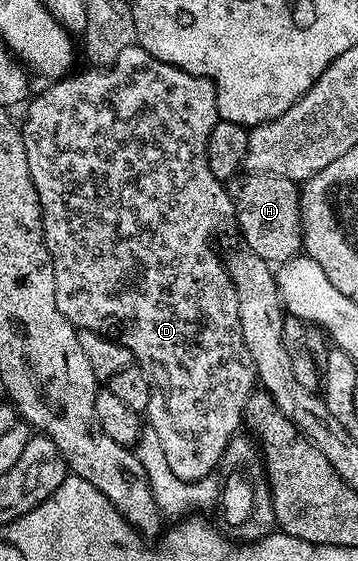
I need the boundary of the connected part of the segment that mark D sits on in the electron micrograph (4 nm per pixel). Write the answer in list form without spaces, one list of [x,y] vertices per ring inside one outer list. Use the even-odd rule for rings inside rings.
[[[137,46],[123,50],[120,58],[116,58],[116,62],[110,67],[90,71],[94,72],[82,72],[79,76],[68,74],[47,83],[50,85],[34,101],[31,99],[25,105],[26,121],[21,121],[20,124],[28,170],[34,189],[38,191],[38,202],[42,206],[42,234],[54,260],[56,306],[60,314],[68,318],[68,322],[78,326],[83,323],[82,300],[107,300],[110,304],[119,300],[114,312],[118,315],[118,328],[122,331],[120,343],[134,355],[137,367],[144,370],[150,383],[150,401],[144,413],[149,431],[154,432],[156,438],[160,438],[164,458],[168,458],[168,466],[172,466],[172,474],[176,474],[176,478],[187,482],[202,482],[213,468],[217,469],[221,465],[226,447],[243,427],[246,403],[256,391],[254,363],[248,346],[244,346],[234,283],[230,281],[230,273],[223,257],[221,260],[210,245],[210,235],[225,220],[234,220],[234,203],[230,200],[227,185],[212,174],[207,156],[210,131],[220,119],[218,91],[214,89],[211,80],[188,74],[168,62],[160,62],[160,58],[152,58],[148,50]]]

